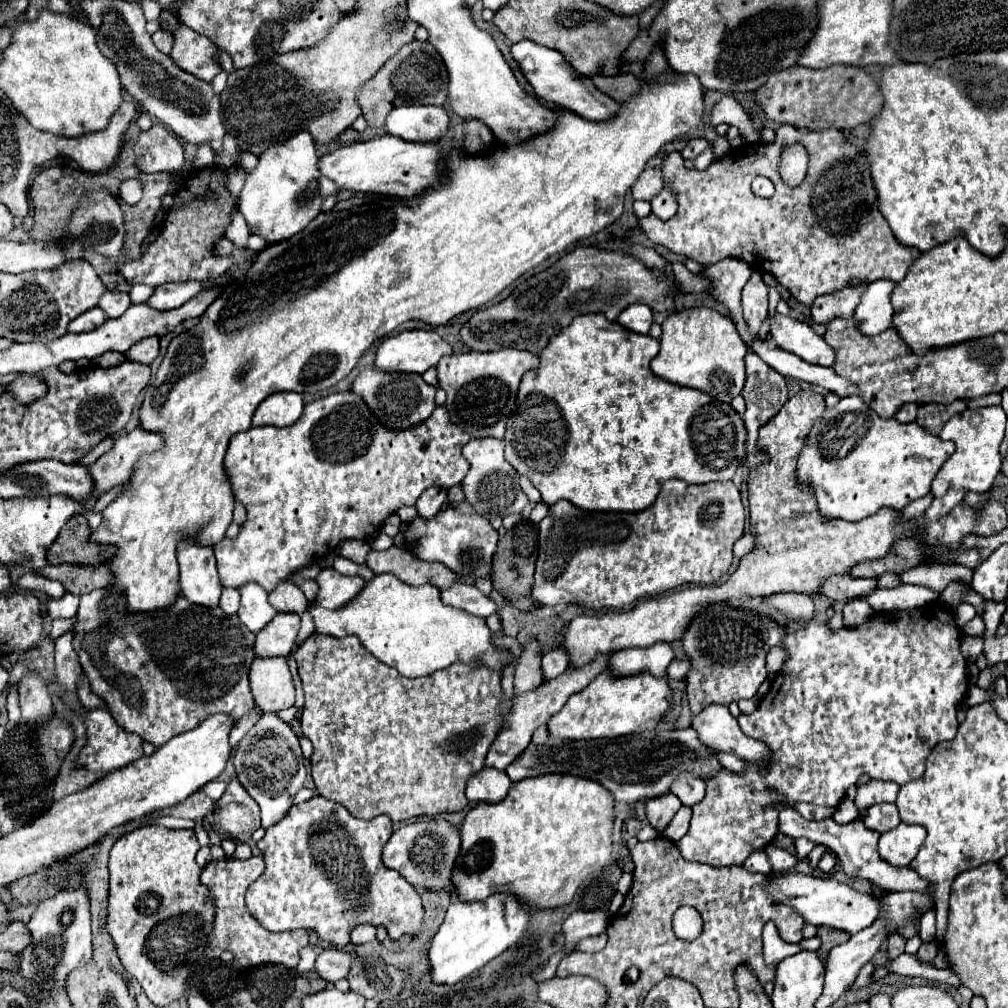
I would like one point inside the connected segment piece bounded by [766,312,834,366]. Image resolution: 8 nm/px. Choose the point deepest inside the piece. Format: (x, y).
(791, 335)

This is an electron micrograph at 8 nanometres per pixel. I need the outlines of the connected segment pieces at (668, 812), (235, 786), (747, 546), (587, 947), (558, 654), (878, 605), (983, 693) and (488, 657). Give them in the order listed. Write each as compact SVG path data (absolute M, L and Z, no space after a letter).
M666 792L660 798L652 798L650 802L646 802L646 816L648 822L652 826L656 826L656 830L664 830L664 826L672 820L672 816L676 814L676 810L682 806L682 802L672 794Z
M232 778L232 780L230 780L226 792L222 794L222 798L220 798L218 804L216 804L216 812L218 812L222 806L230 804L230 802L238 802L238 804L244 804L244 806L252 808L254 828L260 828L260 810L258 810L258 804L256 804L248 794L246 794L246 790L244 790L244 786L238 782L238 778Z
M746 532L746 534L734 544L734 556L736 556L736 558L742 558L742 556L746 556L746 554L752 550L752 542L754 542L752 538L754 538L754 536L752 536L750 532Z
M606 932L590 936L590 938L584 938L584 940L580 940L578 950L582 950L582 952L596 952L596 950L600 950L606 944L606 940L608 940Z
M556 646L548 654L544 654L542 662L544 662L542 670L546 674L546 680L552 680L552 678L556 678L558 674L562 674L566 670L566 666L568 666L568 654L566 654L564 648Z
M898 586L894 590L876 590L866 602L876 610L912 610L936 600L938 594L924 586Z
M974 684L974 686L968 688L968 694L966 694L966 698L964 698L964 704L966 704L966 706L974 706L974 704L988 702L988 700L990 700L988 690L982 690L982 688L978 688L978 686Z
M378 574L342 610L326 610L318 604L310 608L316 632L330 636L358 636L368 652L380 662L396 668L402 676L428 676L450 664L482 664L502 674L514 660L512 652L496 646L484 618L452 608L442 602L434 584L410 586L392 574Z

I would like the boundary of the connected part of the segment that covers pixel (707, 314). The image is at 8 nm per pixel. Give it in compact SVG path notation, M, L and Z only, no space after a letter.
M706 306L674 312L662 322L660 344L662 348L652 360L656 376L678 386L702 390L720 402L732 402L742 392L746 344L728 316Z

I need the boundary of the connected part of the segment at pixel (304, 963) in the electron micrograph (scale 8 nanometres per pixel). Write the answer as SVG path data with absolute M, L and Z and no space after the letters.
M306 946L300 950L300 964L298 964L298 972L304 974L304 972L312 972L314 970L314 964L316 964L316 958L322 954L322 948L320 946Z

